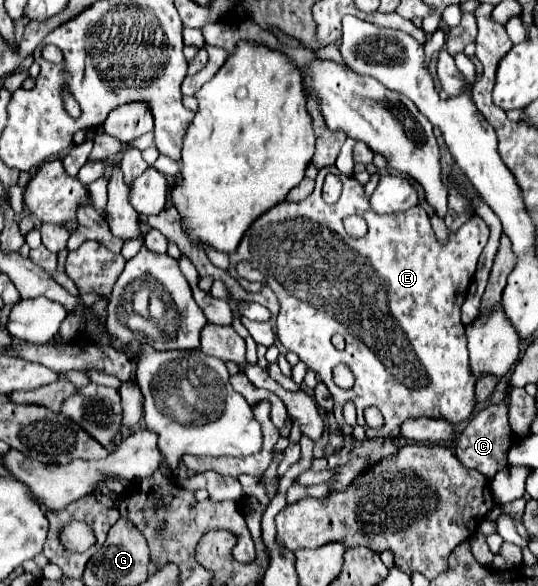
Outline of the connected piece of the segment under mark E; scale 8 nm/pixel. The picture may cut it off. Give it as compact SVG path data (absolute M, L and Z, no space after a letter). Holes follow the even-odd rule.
M325 167L319 171L315 189L307 199L297 203L283 199L251 223L239 247L229 255L227 273L249 293L259 293L263 283L249 283L247 279L241 279L235 271L235 263L249 261L263 273L267 285L281 303L281 311L277 315L277 337L289 351L297 353L301 361L317 371L320 380L329 387L334 401L333 415L344 435L349 435L353 427L345 423L343 405L353 401L357 407L357 425L365 429L367 437L399 437L399 425L409 417L433 417L459 423L473 411L475 377L469 367L461 305L487 239L489 235L485 221L479 215L473 215L469 223L463 223L455 233L449 233L447 243L439 243L423 207L379 215L371 209L369 195L365 195L363 185L359 185L353 177L343 175L337 167ZM327 173L337 173L337 177L343 181L341 199L333 205L327 205L321 199L323 177ZM351 213L361 215L369 225L367 235L361 239L351 239L343 229L341 219ZM335 333L345 337L347 345L343 351L335 351L331 345L331 337ZM339 363L345 363L355 375L355 385L347 391L333 383L333 369ZM367 407L377 407L381 411L385 421L383 427L367 427L363 419L363 409Z

